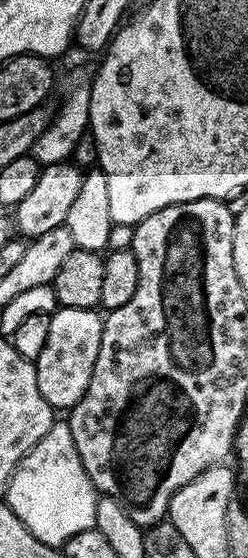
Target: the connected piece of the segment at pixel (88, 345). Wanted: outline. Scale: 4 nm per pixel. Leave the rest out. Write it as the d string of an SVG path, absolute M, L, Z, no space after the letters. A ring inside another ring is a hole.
M60 307L50 316L50 332L46 335L46 344L42 346L42 355L38 355L34 364L38 375L38 391L42 391L42 399L46 399L53 410L71 410L78 399L82 399L90 383L104 326L101 314L98 314L96 309Z

